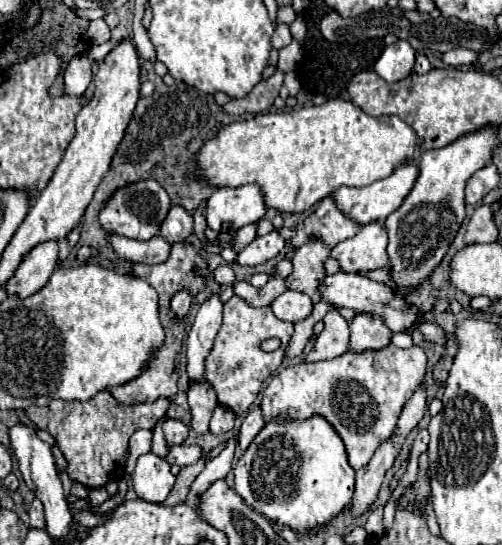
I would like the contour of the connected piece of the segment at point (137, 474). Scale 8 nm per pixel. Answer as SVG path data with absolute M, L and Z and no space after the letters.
M146 453L138 457L132 483L140 499L162 503L174 485L174 475L170 473L170 465L162 457Z

